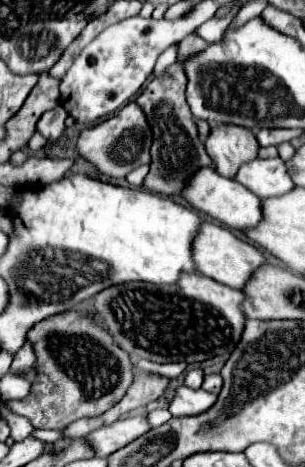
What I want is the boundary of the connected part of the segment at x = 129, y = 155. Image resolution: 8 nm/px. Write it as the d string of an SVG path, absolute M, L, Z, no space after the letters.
M130 101L116 115L108 117L106 121L90 129L84 129L76 141L76 153L80 159L88 161L108 177L126 177L136 167L150 163L150 153L148 153L150 143L152 143L152 133L146 123L146 117L142 109L134 101Z

